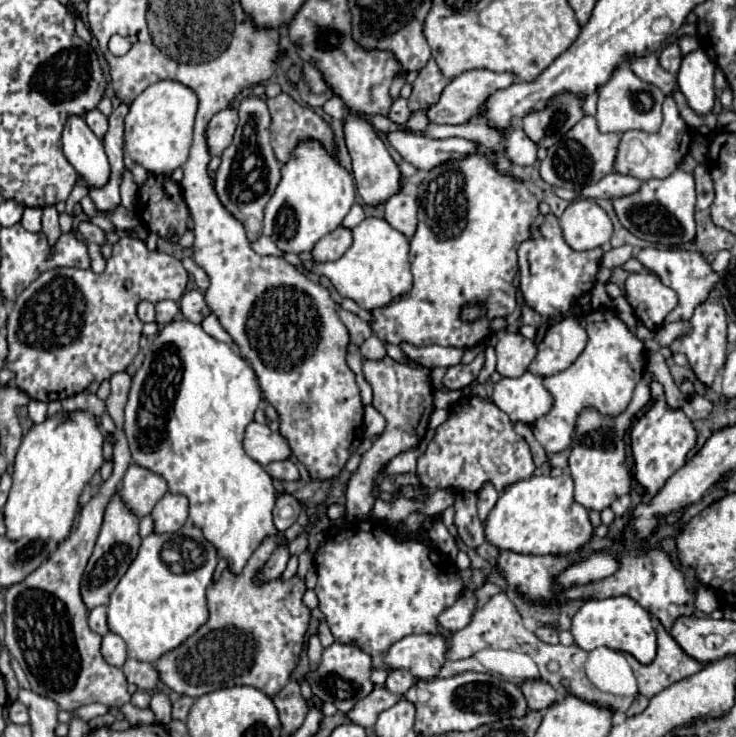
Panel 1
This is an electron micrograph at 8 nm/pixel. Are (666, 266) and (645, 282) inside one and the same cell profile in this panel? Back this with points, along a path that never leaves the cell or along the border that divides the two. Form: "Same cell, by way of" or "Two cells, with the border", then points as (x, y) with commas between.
Two cells, with the border (646, 270), (658, 275), (659, 279), (667, 287), (670, 287), (677, 293), (677, 306), (665, 317), (664, 323)

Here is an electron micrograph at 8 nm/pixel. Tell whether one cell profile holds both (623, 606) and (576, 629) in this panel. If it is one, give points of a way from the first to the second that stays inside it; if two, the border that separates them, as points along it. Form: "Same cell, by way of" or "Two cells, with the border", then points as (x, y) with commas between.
Same cell, by way of (614, 627)

